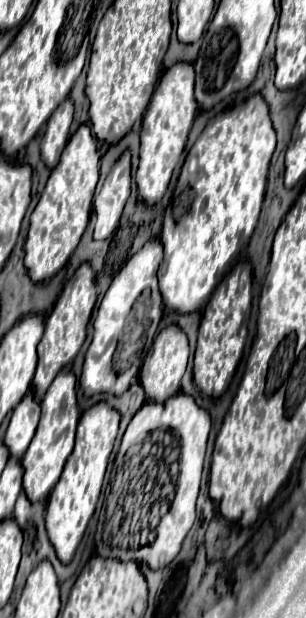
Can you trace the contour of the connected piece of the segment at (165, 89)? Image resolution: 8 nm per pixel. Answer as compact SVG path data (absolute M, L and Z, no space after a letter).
M180 62L174 64L170 70L164 72L162 80L156 86L152 102L142 118L140 130L140 164L136 170L136 184L140 200L152 208L156 202L162 200L172 172L184 152L188 132L192 128L194 116L198 112L198 104L194 98L194 68L192 64Z

